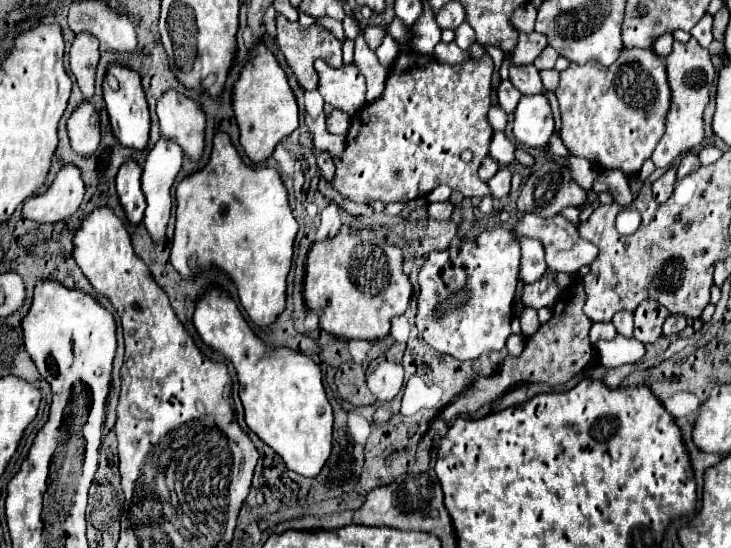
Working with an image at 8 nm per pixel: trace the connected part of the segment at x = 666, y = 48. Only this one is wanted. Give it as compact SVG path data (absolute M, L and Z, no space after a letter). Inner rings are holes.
M660 34L660 36L656 38L652 50L654 50L660 58L666 58L666 56L670 54L670 50L672 50L672 42L674 42L672 34Z

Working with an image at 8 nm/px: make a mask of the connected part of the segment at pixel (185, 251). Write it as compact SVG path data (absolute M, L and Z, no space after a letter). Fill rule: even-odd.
M216 132L208 164L186 176L176 186L176 230L170 260L184 278L192 276L198 266L208 264L228 272L238 286L240 302L252 322L256 322L260 328L268 328L286 304L286 276L292 262L296 232L298 222L288 204L288 194L278 170L246 166L234 144L230 142L230 136L224 132Z

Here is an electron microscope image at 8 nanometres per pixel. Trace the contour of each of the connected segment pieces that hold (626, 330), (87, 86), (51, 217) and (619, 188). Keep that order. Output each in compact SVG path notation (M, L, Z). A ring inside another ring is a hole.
M620 310L618 314L614 314L614 318L612 318L612 322L614 322L614 326L616 326L616 330L620 332L620 334L624 334L624 336L632 336L632 324L634 324L634 314L630 312L630 310Z
M86 32L78 34L70 48L70 70L76 76L84 98L90 98L94 94L94 76L98 60L100 60L98 40Z
M64 162L60 172L56 174L52 186L44 192L44 194L38 194L38 196L32 196L24 202L24 216L28 216L30 220L36 220L36 222L58 222L58 220L64 220L68 218L70 214L74 214L80 206L84 198L84 180L82 180L82 172L76 164L70 164L70 162Z
M600 170L593 182L592 190L600 192L610 190L612 198L620 204L632 202L632 190L628 186L628 176L622 170Z

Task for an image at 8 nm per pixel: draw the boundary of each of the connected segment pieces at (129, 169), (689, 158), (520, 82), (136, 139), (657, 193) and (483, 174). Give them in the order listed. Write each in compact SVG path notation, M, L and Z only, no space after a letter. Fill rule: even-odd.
M126 160L116 176L116 188L122 208L132 224L140 224L144 218L146 200L140 188L140 164L136 160Z
M690 152L690 154L686 154L682 158L682 162L678 166L678 178L684 178L686 174L690 174L690 172L694 172L698 168L700 168L700 158L698 158L696 152Z
M510 62L510 80L522 94L536 94L544 90L536 66L514 66Z
M122 64L110 65L104 76L104 100L108 104L110 124L112 124L116 140L122 146L130 146L138 150L146 148L148 130L150 130L150 114L148 114L148 102L146 102L146 94L140 82L140 74Z
M672 166L664 176L660 176L654 184L652 184L652 192L654 198L658 202L666 202L670 198L670 194L674 192L674 182L676 182L676 168Z
M486 158L484 164L482 164L482 168L480 168L480 178L482 178L484 182L488 182L488 180L498 172L498 170L500 170L498 162L492 160L492 158Z

